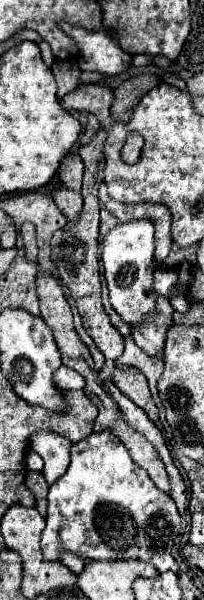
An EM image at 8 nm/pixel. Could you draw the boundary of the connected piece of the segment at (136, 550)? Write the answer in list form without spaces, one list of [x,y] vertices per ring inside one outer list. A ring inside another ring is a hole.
[[[110,431],[92,433],[92,435],[88,435],[86,439],[82,439],[82,441],[78,441],[78,443],[72,445],[72,449],[70,449],[70,459],[72,459],[72,461],[70,461],[68,471],[50,487],[50,493],[48,493],[46,529],[44,529],[44,533],[42,533],[42,555],[44,555],[44,559],[46,559],[46,561],[60,561],[60,557],[62,557],[64,551],[72,551],[72,553],[76,553],[78,557],[82,557],[82,559],[92,559],[92,561],[110,561],[110,559],[122,559],[122,561],[134,561],[134,559],[138,559],[138,561],[150,561],[150,563],[154,563],[154,567],[156,567],[160,573],[162,573],[162,571],[174,571],[174,573],[178,573],[178,563],[174,561],[174,557],[172,557],[172,553],[170,553],[170,551],[172,551],[172,545],[174,545],[174,539],[178,537],[178,531],[180,531],[180,515],[178,515],[178,509],[176,509],[172,497],[166,495],[166,493],[162,493],[162,491],[152,483],[152,479],[148,477],[148,473],[146,473],[142,467],[138,467],[138,465],[130,459],[130,453],[124,449],[122,441],[120,441],[114,433],[110,433]]]

